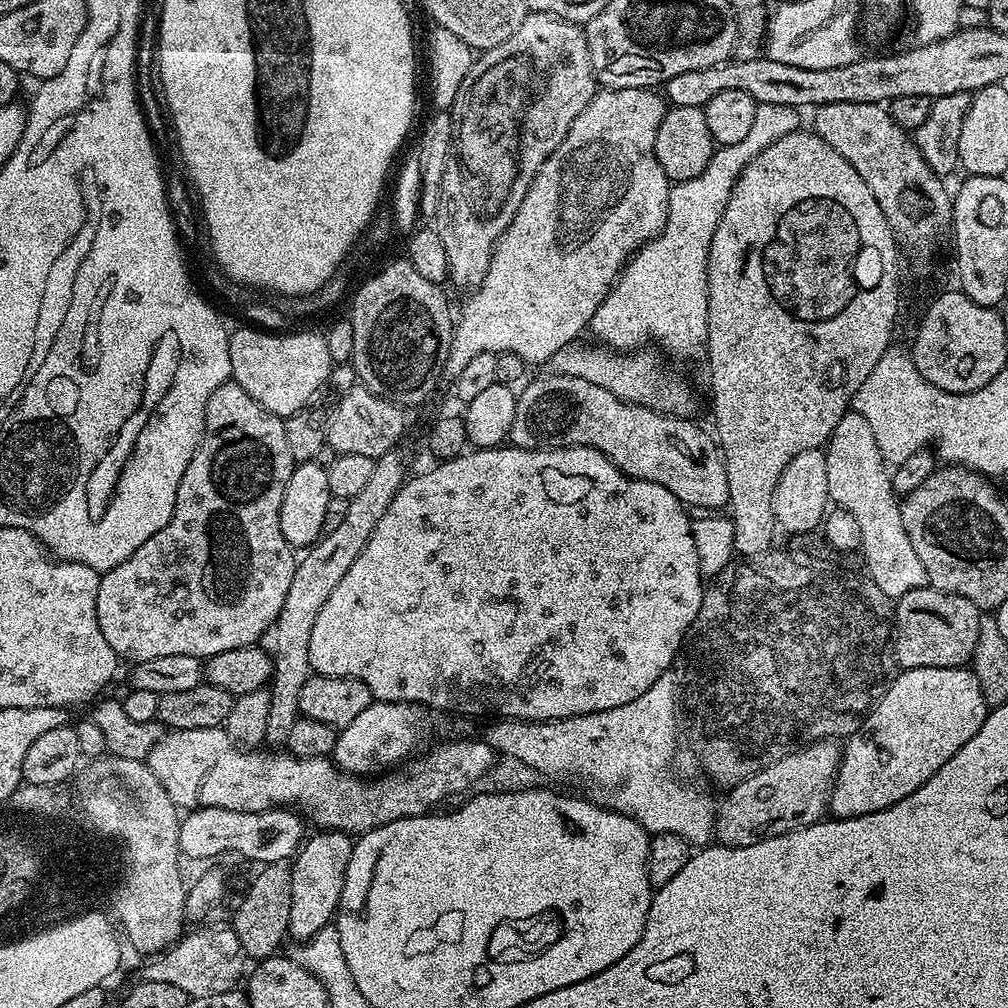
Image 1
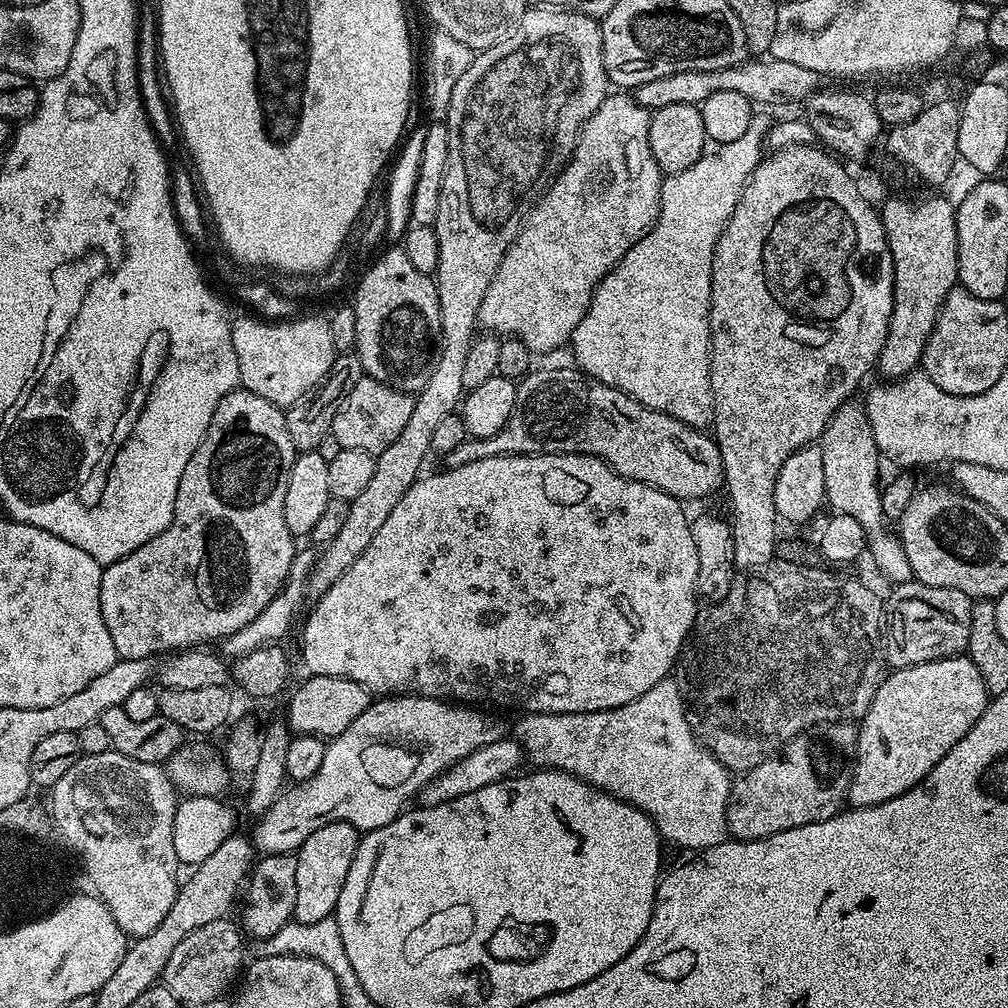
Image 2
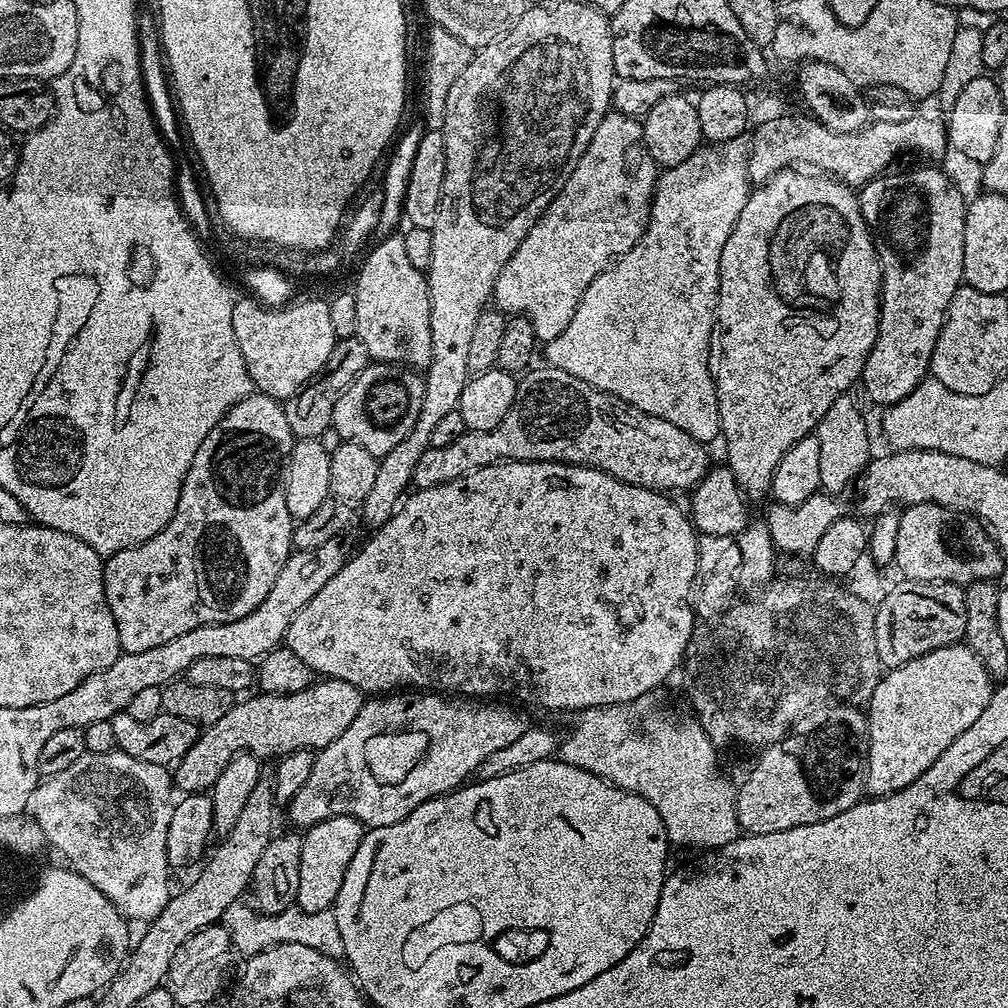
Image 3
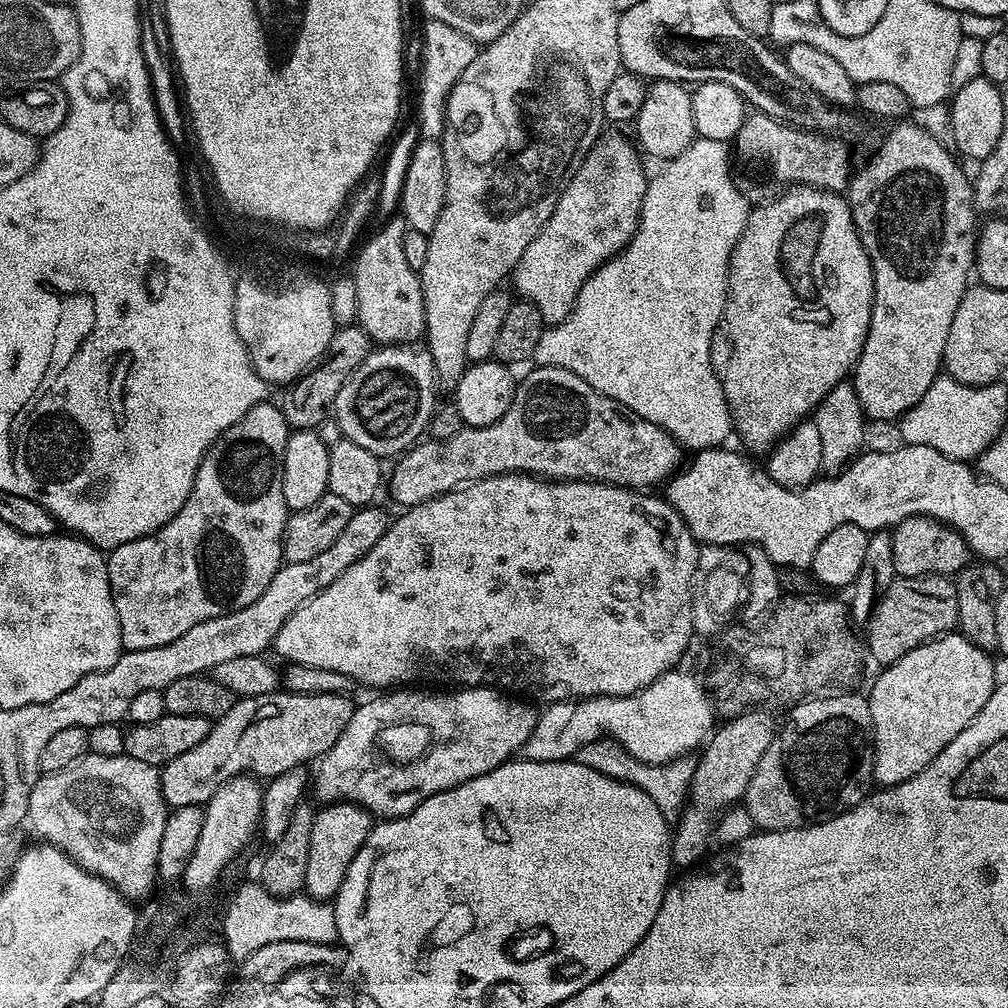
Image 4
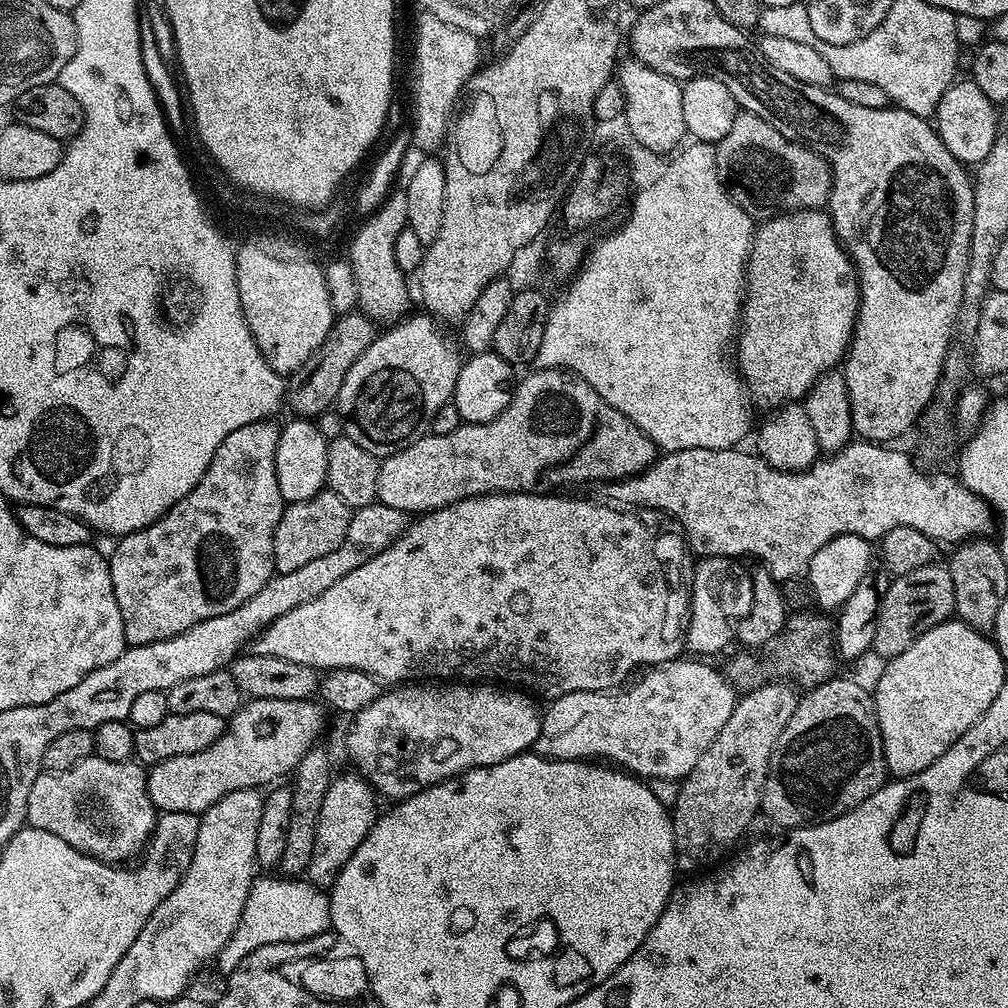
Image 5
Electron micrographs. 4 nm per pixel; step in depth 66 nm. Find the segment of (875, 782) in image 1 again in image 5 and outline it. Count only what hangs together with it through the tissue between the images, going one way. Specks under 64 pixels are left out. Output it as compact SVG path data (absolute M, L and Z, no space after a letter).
M958 618L943 620L938 626L926 630L910 646L906 646L906 650L902 650L902 654L891 657L885 664L888 665L881 670L880 677L876 680L876 688L874 687L874 703L878 726L884 739L886 766L889 773L896 778L918 774L922 770L926 770L926 766L930 766L938 758L942 758L942 754L946 754L946 750L950 750L950 746L954 746L954 742L958 742L958 738L962 738L962 734L966 734L966 730L970 730L970 726L974 726L974 722L978 722L978 718L982 718L982 714L986 714L986 710L990 710L990 702L994 702L994 698L998 698L998 690L1002 690L1002 686L1006 682L1006 676L1004 676L1006 661L1002 658L1002 654L998 654L995 644L985 633L974 630L968 624L963 624Z

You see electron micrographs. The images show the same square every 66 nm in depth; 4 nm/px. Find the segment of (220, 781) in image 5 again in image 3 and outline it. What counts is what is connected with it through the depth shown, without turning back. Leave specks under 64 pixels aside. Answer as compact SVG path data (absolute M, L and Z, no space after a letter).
M327 678L317 679L306 690L298 690L294 694L286 694L285 696L255 695L244 698L249 698L249 700L244 700L241 704L240 701L233 703L232 709L226 714L222 714L222 718L218 718L218 722L207 725L201 731L200 737L194 742L194 746L190 746L190 750L186 750L186 754L176 761L174 784L179 791L181 788L181 793L200 794L211 789L213 782L220 777L222 770L226 770L230 758L235 756L237 752L246 751L257 758L265 758L264 756L279 758L294 750L302 750L303 748L319 750L330 746L330 742L334 742L334 738L338 738L338 734L342 734L342 730L346 730L346 726L350 726L350 722L354 722L354 718L358 718L358 710L362 710L366 699L365 693L350 686L350 682Z

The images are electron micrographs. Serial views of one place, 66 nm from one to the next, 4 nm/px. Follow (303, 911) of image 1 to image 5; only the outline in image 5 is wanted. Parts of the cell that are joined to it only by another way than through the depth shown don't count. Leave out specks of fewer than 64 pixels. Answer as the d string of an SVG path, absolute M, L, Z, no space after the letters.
M352 772L345 776L337 775L326 790L326 798L322 798L322 814L318 814L318 826L314 834L314 854L310 854L310 866L306 873L307 879L317 888L331 889L338 874L342 874L346 862L350 862L354 850L362 846L366 834L378 819L377 793L363 776Z

